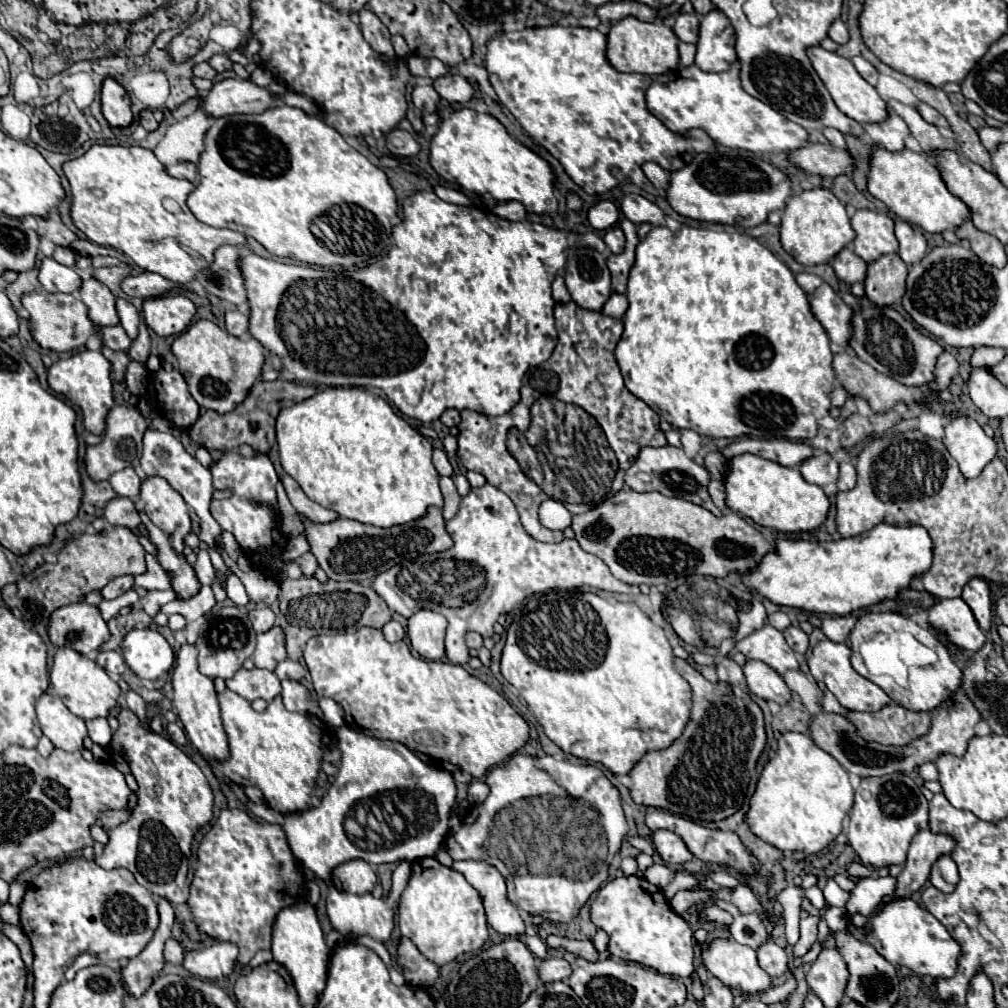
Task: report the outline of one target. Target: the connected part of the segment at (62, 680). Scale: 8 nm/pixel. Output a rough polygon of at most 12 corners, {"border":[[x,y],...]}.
{"border":[[67,646],[55,652],[51,684],[83,720],[105,718],[119,686]]}

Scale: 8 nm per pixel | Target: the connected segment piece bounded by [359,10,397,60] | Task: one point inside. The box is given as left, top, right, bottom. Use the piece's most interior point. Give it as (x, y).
(375, 32)

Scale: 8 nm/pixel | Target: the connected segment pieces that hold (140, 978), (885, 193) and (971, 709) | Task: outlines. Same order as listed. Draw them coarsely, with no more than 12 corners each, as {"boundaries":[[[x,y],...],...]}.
{"boundaries":[[[157,898],[161,922],[153,940],[123,966],[137,998],[165,966],[163,946],[175,922],[171,904]],[[873,148],[869,192],[929,234],[971,218],[935,162]],[[959,692],[909,746],[867,742],[847,716],[821,710],[809,736],[859,778],[911,774],[963,756],[981,720]]]}

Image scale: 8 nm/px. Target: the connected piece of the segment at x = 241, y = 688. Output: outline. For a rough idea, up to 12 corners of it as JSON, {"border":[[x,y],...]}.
{"border":[[241,668],[227,688],[253,702],[271,702],[279,678],[269,670]]}

